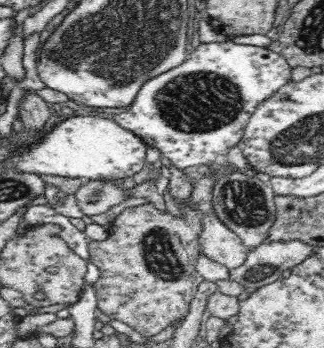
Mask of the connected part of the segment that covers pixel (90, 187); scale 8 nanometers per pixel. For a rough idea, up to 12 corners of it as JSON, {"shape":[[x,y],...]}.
{"shape":[[110,180],[85,181],[75,193],[88,216],[124,201]]}

